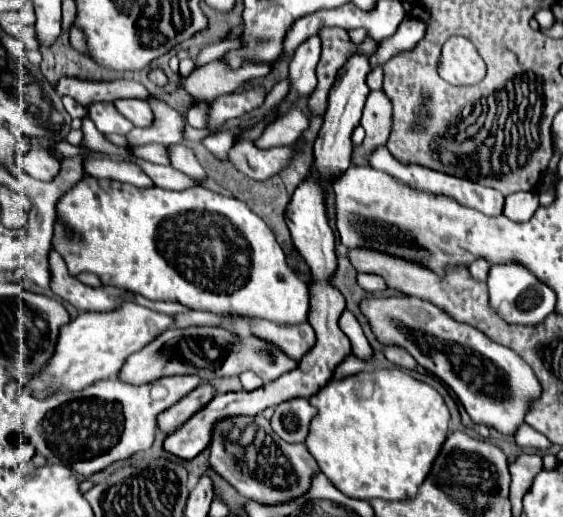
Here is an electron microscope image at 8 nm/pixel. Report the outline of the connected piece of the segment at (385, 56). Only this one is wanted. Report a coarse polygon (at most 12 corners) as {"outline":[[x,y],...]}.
{"outline":[[405,17],[397,33],[371,55],[371,67],[411,49],[425,37],[425,21]]}

